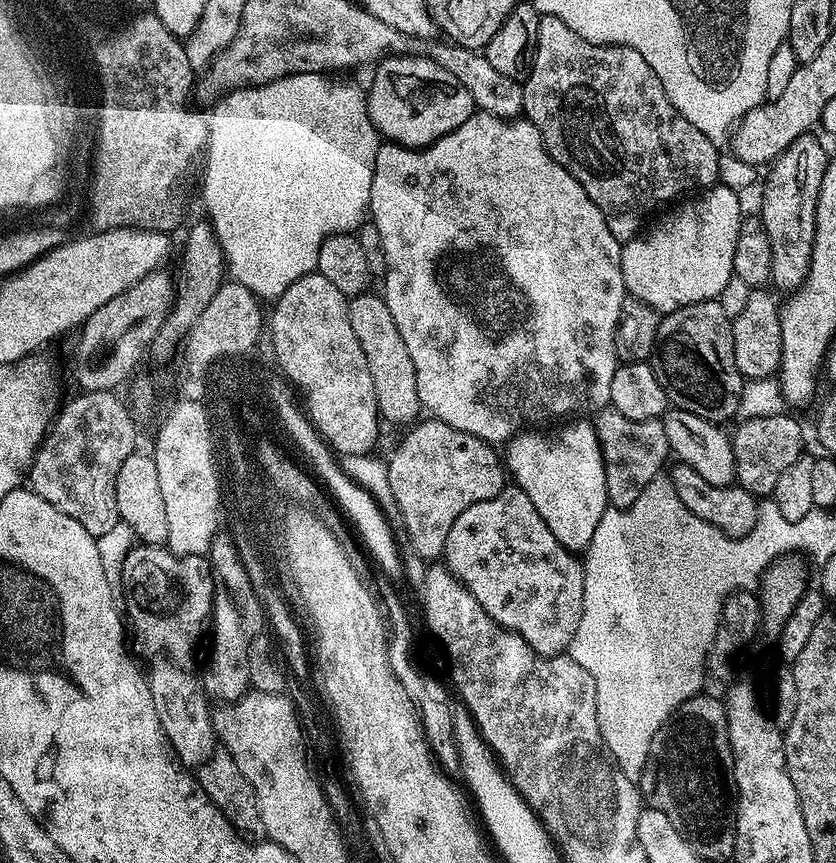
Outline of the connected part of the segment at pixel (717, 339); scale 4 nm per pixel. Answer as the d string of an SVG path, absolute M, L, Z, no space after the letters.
M719 299L694 302L690 306L675 308L672 312L661 315L656 351L652 353L650 363L662 390L666 390L666 398L671 407L698 414L702 419L719 425L739 413L740 395L744 393L746 381L734 362L732 322L726 310L722 310Z

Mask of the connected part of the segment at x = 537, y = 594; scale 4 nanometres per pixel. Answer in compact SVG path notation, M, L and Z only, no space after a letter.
M506 486L494 498L474 502L474 506L462 510L462 514L454 518L450 534L446 534L442 560L464 589L478 598L482 610L486 610L494 622L516 632L540 656L558 656L571 649L578 618L582 618L584 565L550 534L550 526L546 526L542 514L534 510L534 502L526 498L522 489Z

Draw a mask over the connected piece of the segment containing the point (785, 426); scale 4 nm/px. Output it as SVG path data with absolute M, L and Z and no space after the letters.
M789 414L778 416L750 416L741 419L736 433L731 433L732 450L734 452L735 483L757 498L771 497L774 486L778 486L778 478L805 451L804 432L800 424Z

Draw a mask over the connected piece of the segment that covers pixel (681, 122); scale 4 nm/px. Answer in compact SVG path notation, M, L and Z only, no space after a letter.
M541 15L538 22L536 46L530 57L530 67L526 72L527 76L528 81L525 79L522 84L524 90L523 115L538 130L538 134L544 143L544 148L550 154L550 158L554 158L554 162L558 162L558 166L566 169L582 186L582 190L586 190L590 202L594 202L594 206L598 206L598 210L602 210L602 218L606 218L606 226L610 226L610 234L614 234L616 240L621 242L633 240L641 231L642 225L640 223L659 204L664 204L667 200L672 199L672 201L675 201L677 198L691 193L693 191L691 188L699 180L702 182L701 185L712 186L721 179L720 156L716 153L716 148L712 145L711 138L707 136L707 131L704 128L694 126L694 122L690 122L681 112L676 110L675 106L670 102L666 90L662 90L662 82L658 78L658 74L654 74L654 70L650 70L650 62L646 62L646 58L642 58L642 54L638 54L638 50L630 50L621 44L611 46L595 44L578 34L574 34L574 30L570 30L570 26L566 26L566 22L562 22L562 18Z

